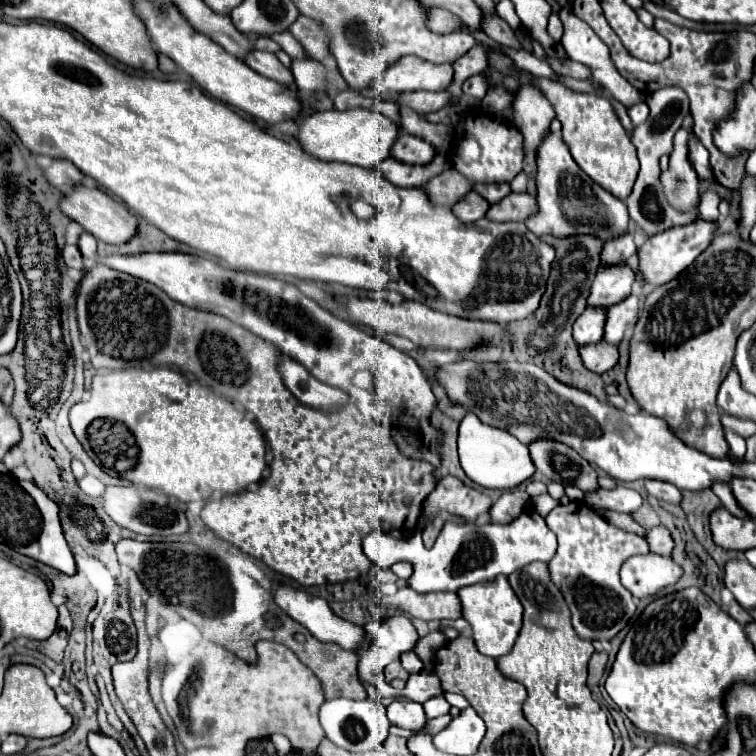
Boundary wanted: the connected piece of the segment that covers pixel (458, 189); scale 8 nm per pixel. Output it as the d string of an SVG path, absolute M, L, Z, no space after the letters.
M448 168L440 176L436 176L436 180L430 180L424 186L424 190L428 192L428 196L432 196L434 204L454 206L458 200L462 200L472 190L472 186L474 186L472 180L464 178L458 170Z

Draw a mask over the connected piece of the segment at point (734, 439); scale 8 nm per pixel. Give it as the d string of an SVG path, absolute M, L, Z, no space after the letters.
M726 430L726 440L728 440L732 456L734 458L744 458L744 454L746 454L746 440L740 434L732 432L732 430Z

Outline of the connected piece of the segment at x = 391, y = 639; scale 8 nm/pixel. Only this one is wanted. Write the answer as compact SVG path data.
M394 616L394 618L388 618L388 620L384 620L384 622L370 622L366 628L366 638L368 638L368 642L360 648L360 664L358 664L358 678L360 678L360 682L368 682L368 684L372 684L372 686L376 686L376 690L382 694L382 696L396 696L396 690L386 682L386 678L384 678L384 668L390 664L390 662L394 662L394 660L398 660L400 658L400 654L404 654L404 652L410 652L410 650L414 650L414 646L416 646L416 642L418 642L418 632L416 632L416 628L412 626L412 622L410 622L410 618L408 616Z

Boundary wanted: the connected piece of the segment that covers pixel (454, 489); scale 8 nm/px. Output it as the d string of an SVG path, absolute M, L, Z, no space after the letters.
M444 476L424 502L424 508L430 514L430 518L434 518L438 510L448 510L450 514L474 520L480 514L488 514L492 504L492 498L482 494L480 490L466 486L456 476Z

